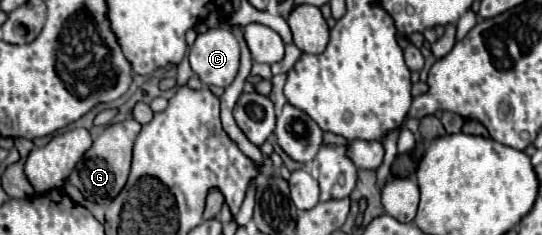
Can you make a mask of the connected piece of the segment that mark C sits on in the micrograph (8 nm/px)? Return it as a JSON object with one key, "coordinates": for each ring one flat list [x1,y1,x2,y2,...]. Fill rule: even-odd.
{"coordinates":[[214,27,198,35,190,49,192,71,206,85,228,87,240,65,240,47,226,27]]}

